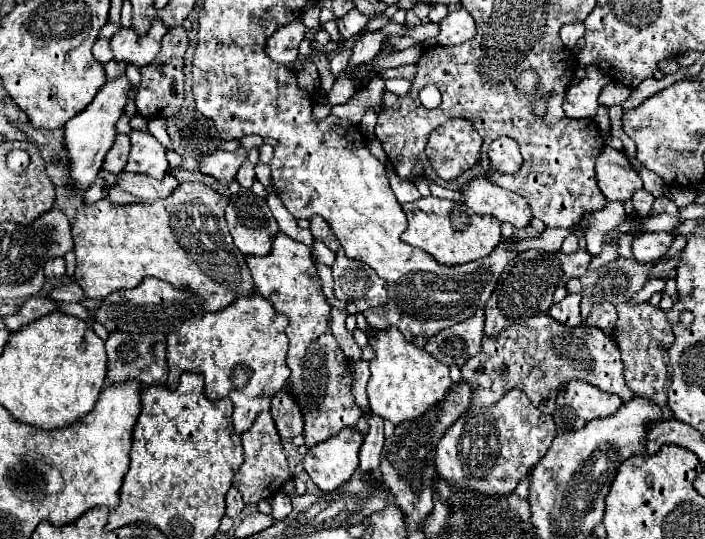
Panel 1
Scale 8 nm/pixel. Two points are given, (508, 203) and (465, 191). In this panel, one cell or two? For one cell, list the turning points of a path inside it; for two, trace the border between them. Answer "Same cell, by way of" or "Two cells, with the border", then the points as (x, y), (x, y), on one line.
Same cell, by way of (487, 191)

